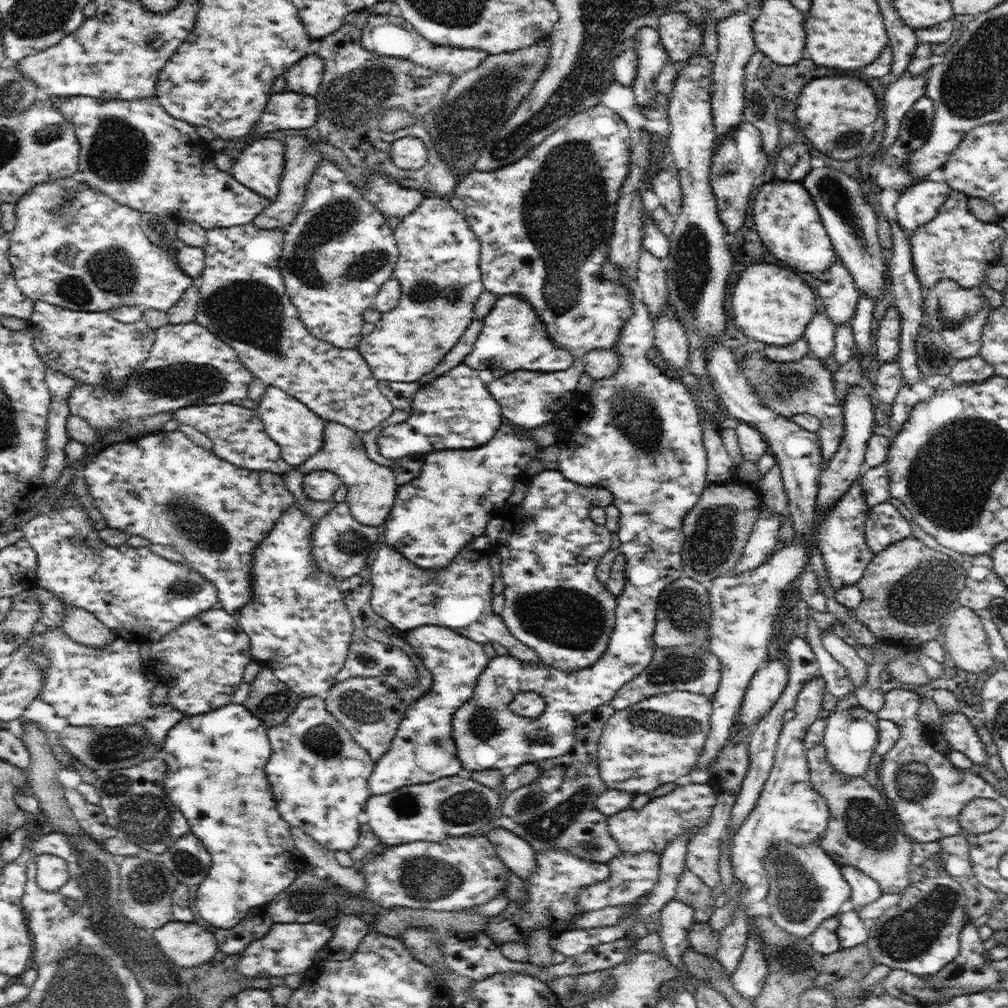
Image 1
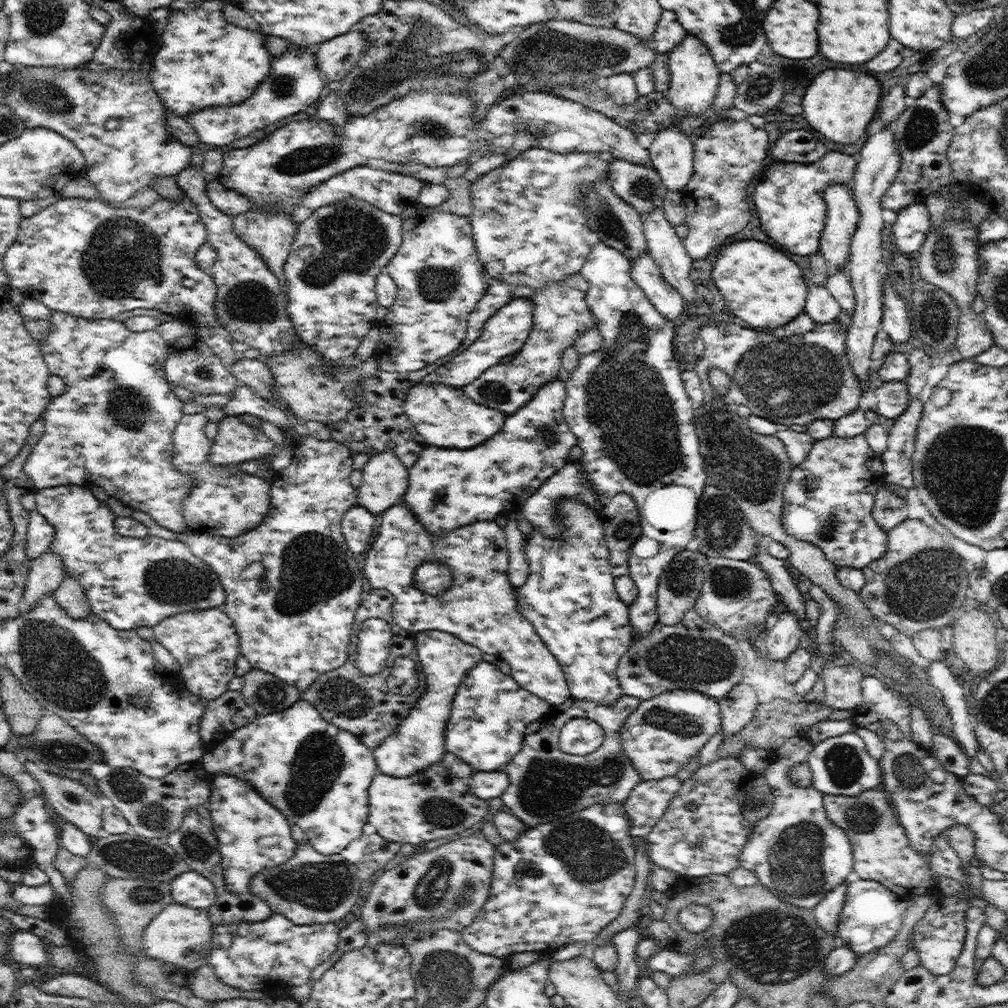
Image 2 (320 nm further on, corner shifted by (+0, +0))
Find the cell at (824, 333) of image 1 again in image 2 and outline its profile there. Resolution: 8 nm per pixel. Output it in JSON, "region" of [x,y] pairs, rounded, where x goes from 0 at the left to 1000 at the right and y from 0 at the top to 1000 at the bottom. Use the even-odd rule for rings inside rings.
{"region":[[[803,282],[798,310],[812,321],[829,318],[835,306],[818,284]]]}

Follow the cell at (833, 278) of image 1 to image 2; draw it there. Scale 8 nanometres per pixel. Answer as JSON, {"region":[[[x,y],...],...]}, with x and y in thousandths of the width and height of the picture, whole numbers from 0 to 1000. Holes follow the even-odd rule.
{"region":[[[823,182],[816,192],[820,213],[813,233],[812,251],[819,257],[823,271],[840,266],[845,235],[852,221],[852,208],[846,191],[837,182]]]}

